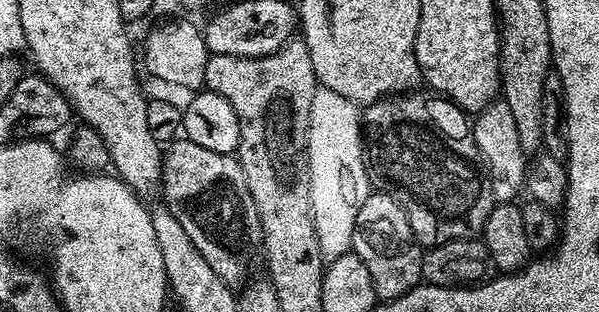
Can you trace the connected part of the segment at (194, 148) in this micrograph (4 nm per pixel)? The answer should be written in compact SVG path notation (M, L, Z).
M175 140L170 143L171 151L162 155L163 176L161 179L162 205L185 228L189 240L205 256L209 268L226 286L239 288L248 281L251 257L260 253L263 240L263 229L249 192L245 184L245 172L238 157L209 152L201 144L186 140Z

